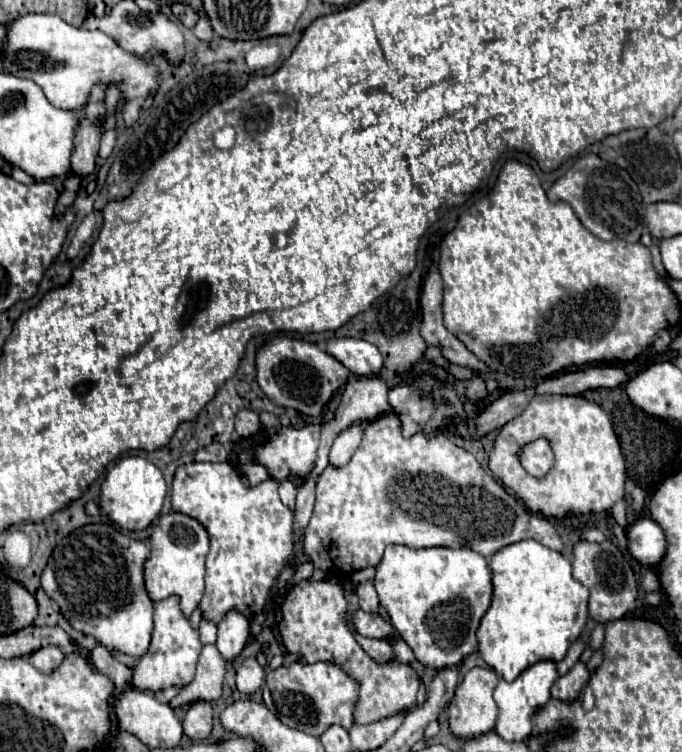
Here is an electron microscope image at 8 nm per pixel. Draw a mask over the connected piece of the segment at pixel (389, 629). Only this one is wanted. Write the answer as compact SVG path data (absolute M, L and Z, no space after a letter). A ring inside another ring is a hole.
M357 609L351 615L351 623L357 629L357 633L363 635L363 637L381 639L381 637L391 637L395 633L395 629L393 629L393 625L389 621L385 621L381 615L365 613L363 609Z

